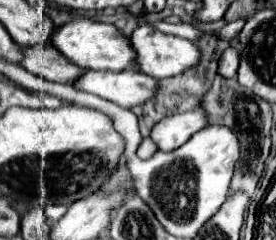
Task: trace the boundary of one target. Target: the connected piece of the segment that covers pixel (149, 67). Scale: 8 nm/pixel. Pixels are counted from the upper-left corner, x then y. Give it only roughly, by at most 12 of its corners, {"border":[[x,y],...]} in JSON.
{"border":[[138,26],[136,70],[156,80],[198,64],[194,42]]}

